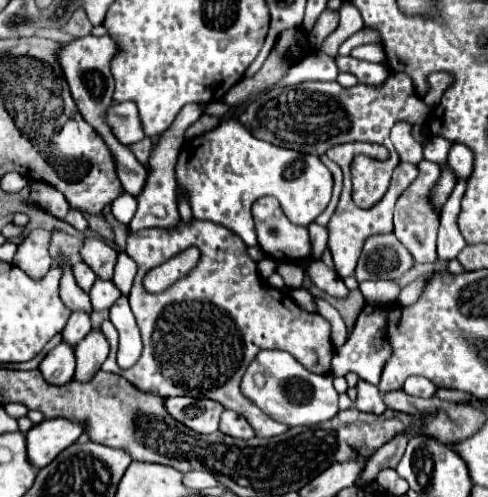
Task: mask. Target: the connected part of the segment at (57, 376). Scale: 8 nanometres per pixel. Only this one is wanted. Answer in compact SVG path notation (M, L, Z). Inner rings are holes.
M67 342L55 346L39 366L49 384L67 384L75 374L75 348Z

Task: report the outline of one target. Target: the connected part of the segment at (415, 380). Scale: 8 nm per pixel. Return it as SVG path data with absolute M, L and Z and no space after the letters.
M411 376L405 380L405 386L403 390L409 394L409 396L421 396L421 398L431 398L435 396L437 392L437 386L429 380L425 380L423 376Z

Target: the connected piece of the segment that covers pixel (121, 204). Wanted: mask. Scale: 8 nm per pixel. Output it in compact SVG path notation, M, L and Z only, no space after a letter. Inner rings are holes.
M123 192L121 196L117 196L117 200L113 200L113 214L119 222L129 224L135 210L137 210L137 200L133 196L129 196L129 192Z

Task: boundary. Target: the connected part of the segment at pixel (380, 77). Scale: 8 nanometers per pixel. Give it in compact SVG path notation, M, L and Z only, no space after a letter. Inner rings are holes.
M337 56L337 66L339 66L339 72L351 72L359 78L361 84L367 84L367 86L379 86L387 80L389 72L385 70L383 64L373 64L373 62L365 62L365 60L357 60L353 56Z

